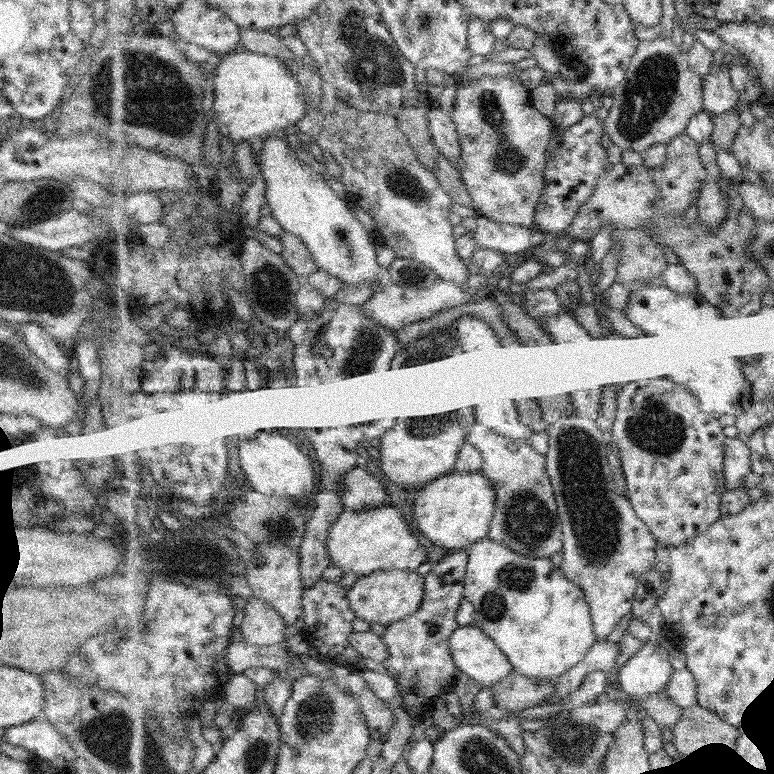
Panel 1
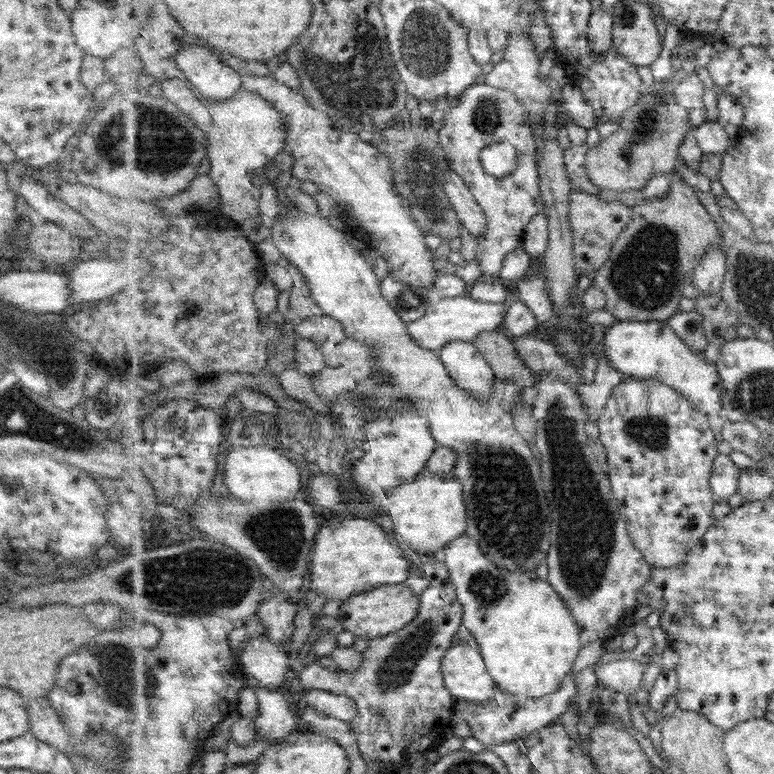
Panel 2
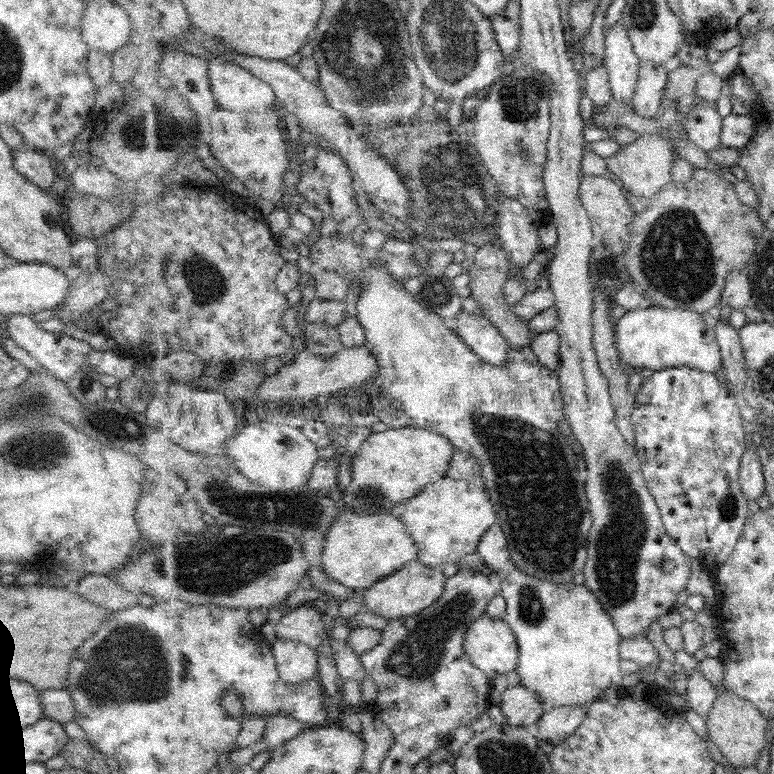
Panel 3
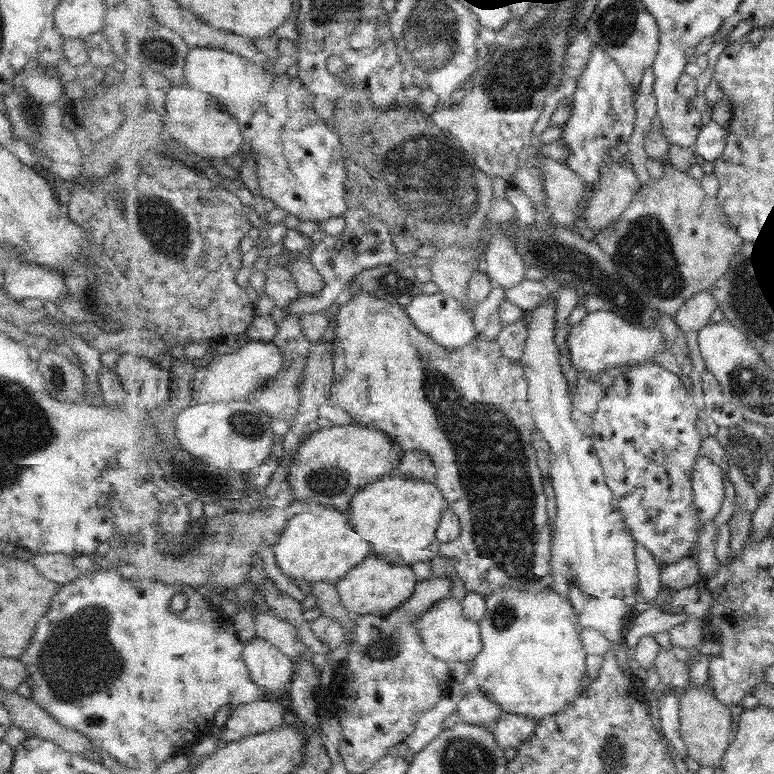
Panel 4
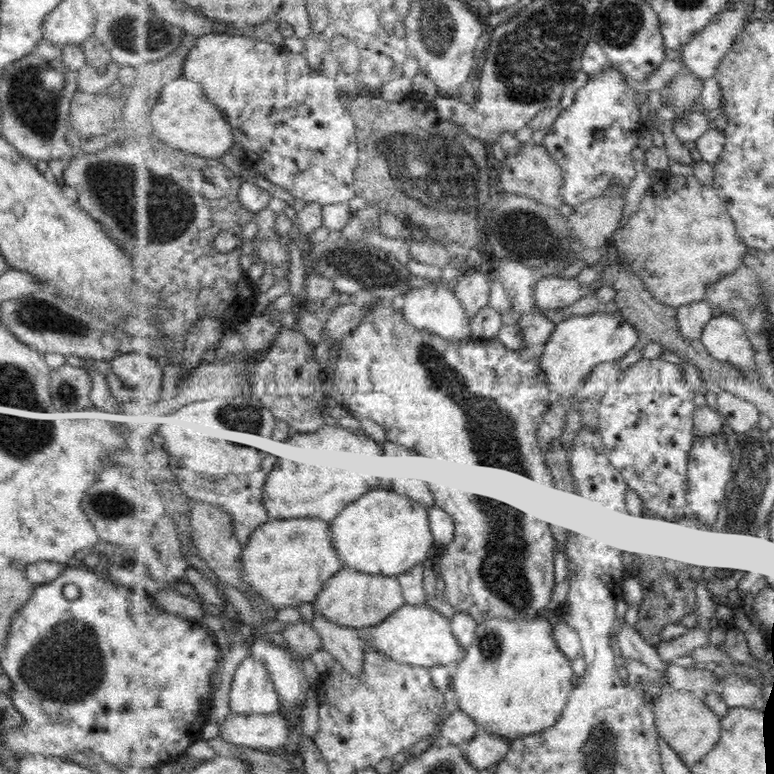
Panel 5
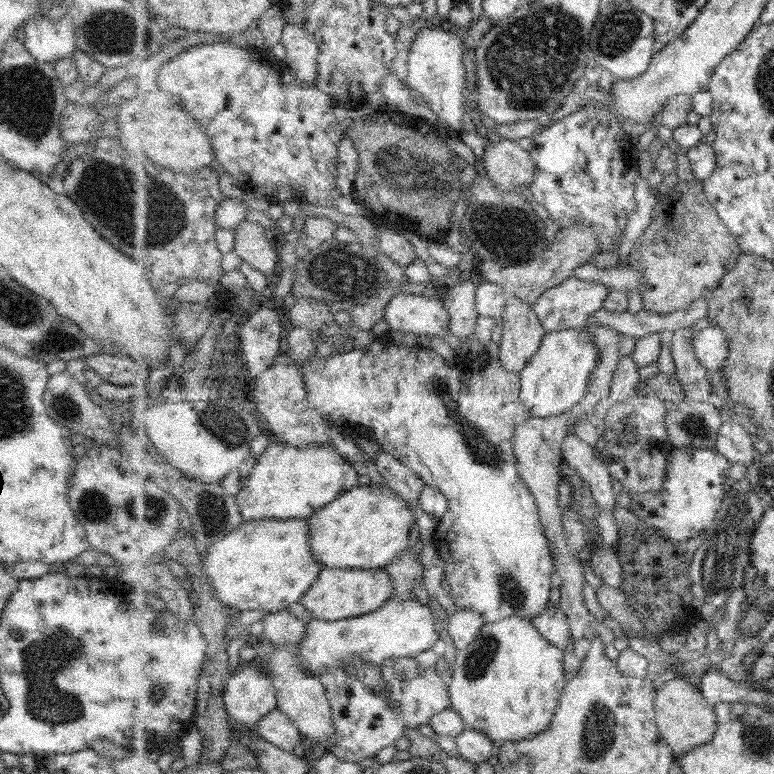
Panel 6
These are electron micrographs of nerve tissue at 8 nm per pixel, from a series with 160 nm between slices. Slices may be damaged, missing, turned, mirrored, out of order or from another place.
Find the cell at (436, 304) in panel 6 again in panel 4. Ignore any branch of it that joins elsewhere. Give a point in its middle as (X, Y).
(442, 316)

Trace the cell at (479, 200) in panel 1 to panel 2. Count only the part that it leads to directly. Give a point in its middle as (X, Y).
(485, 115)

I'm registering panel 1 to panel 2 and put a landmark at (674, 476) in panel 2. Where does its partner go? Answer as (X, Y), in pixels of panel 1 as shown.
(680, 471)

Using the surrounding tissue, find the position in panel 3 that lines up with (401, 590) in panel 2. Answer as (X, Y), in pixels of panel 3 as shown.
(434, 568)

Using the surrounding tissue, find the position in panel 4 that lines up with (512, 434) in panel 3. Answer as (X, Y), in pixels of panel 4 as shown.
(481, 426)

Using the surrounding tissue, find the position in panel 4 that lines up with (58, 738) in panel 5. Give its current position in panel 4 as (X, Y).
(67, 730)

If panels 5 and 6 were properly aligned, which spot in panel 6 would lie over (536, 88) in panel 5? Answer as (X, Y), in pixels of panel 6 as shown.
(534, 98)

